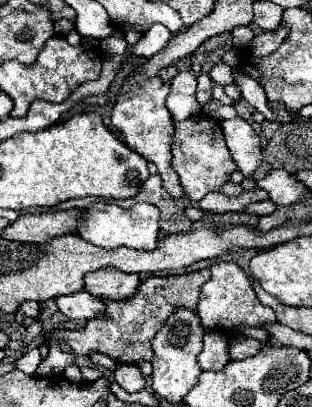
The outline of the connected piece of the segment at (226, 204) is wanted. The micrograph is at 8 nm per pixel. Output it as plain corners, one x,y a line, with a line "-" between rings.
255,189
255,191
251,191
251,193
243,191
243,193
237,195
237,197
227,197
227,195
223,195
221,191
211,191
211,193
207,193
207,195
201,199
201,209
203,209
203,211
213,211
213,213
243,211
243,207
245,207
247,203
263,201
263,199
267,199
265,189

